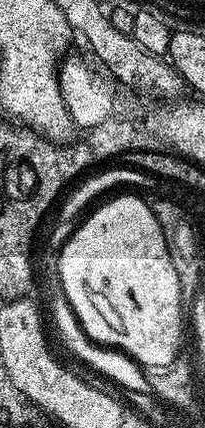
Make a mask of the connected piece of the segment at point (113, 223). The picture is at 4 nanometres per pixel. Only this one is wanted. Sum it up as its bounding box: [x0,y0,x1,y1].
[58,194,186,370]

